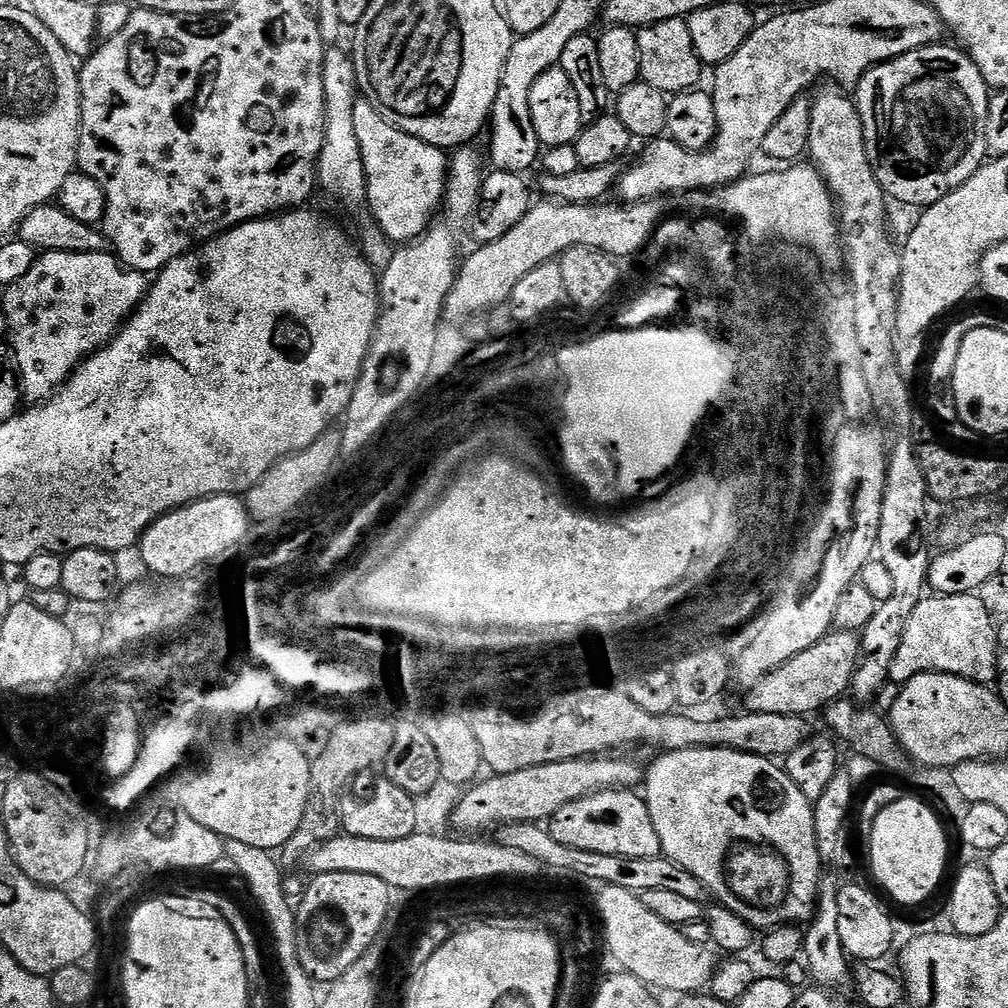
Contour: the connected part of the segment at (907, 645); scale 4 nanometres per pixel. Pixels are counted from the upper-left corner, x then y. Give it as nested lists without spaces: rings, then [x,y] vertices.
[[[976,592],[928,594],[906,622],[901,646],[893,660],[889,679],[903,684],[925,671],[946,671],[976,683],[993,683],[998,676],[1002,645],[994,614]]]

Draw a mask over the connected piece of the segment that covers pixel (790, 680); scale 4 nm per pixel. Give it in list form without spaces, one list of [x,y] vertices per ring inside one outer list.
[[[832,630],[810,650],[791,656],[783,664],[764,673],[751,685],[747,707],[754,712],[807,717],[807,712],[827,709],[833,700],[843,697],[851,689],[852,678],[860,663],[860,639],[852,630]]]

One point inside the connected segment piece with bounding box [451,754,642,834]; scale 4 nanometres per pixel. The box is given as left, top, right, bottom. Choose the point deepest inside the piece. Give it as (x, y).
(534, 794)

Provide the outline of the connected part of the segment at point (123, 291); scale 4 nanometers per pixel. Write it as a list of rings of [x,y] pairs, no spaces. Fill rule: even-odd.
[[[111,251],[103,252],[44,252],[37,255],[34,266],[30,266],[30,270],[22,278],[18,278],[18,282],[7,285],[8,292],[2,300],[2,306],[6,310],[6,318],[8,319],[7,343],[11,347],[11,354],[15,359],[15,367],[18,369],[19,379],[22,381],[22,396],[29,405],[35,406],[48,397],[53,396],[62,385],[72,377],[72,373],[76,371],[76,367],[83,360],[87,360],[93,352],[100,351],[105,344],[109,344],[113,336],[120,331],[125,320],[136,311],[136,307],[144,301],[150,287],[150,280],[145,273],[138,271],[137,268],[130,268],[128,265],[121,263],[119,259]]]

